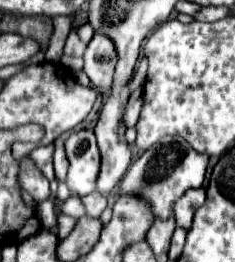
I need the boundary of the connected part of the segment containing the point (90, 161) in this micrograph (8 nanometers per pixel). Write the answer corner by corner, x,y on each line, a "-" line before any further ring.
90,129
70,133
66,139
66,157
70,161
66,185
74,197
84,197
94,191
100,171
100,153
96,137

